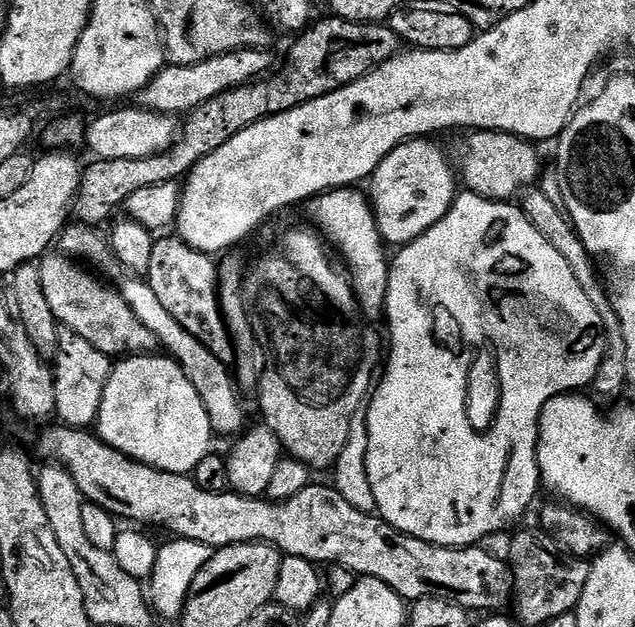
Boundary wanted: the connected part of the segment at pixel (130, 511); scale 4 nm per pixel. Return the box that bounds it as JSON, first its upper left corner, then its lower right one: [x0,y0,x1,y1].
[38,423,514,611]

